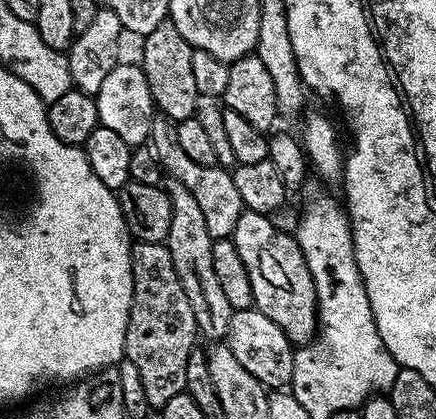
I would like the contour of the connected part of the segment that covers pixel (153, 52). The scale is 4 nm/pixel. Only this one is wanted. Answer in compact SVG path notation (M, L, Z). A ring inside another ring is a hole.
M168 21L155 25L151 33L144 36L141 47L139 66L143 72L143 83L147 95L153 98L156 110L165 118L174 121L193 118L198 89L195 85L195 69L193 68L194 47Z

